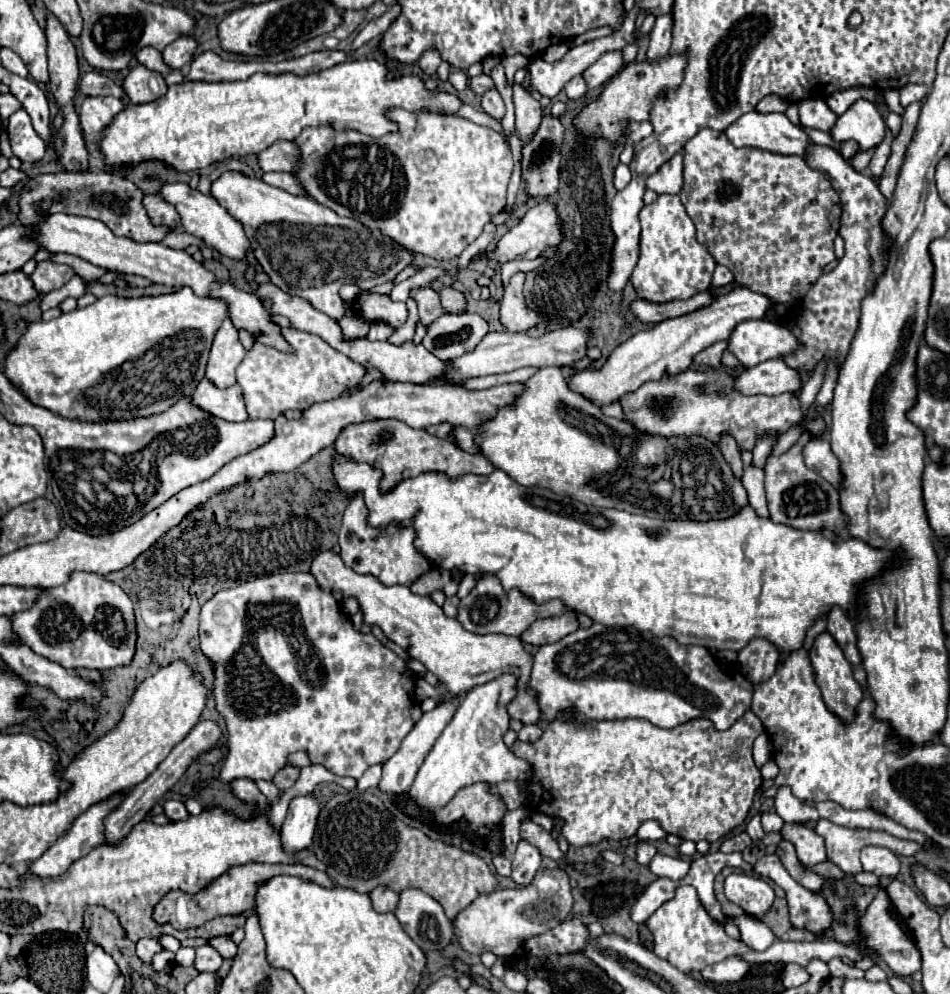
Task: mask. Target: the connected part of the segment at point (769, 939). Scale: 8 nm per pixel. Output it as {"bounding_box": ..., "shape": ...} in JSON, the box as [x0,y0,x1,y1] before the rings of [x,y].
{"bounding_box":[731,916,775,952],"shape":[[[747,916],[731,918],[731,920],[739,926],[741,940],[745,944],[749,944],[753,950],[763,952],[763,950],[767,950],[773,944],[775,936],[773,936],[773,932],[771,932],[771,928],[767,924],[755,920],[755,918],[747,918]]]}

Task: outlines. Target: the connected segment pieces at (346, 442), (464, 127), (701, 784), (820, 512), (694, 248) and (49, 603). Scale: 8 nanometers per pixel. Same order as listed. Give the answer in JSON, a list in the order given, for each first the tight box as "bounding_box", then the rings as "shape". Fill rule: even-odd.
[{"bounding_box":[333,418,495,492],"shape":[[[393,418],[345,426],[333,446],[337,452],[347,454],[357,462],[367,462],[371,466],[381,468],[385,474],[381,480],[381,492],[387,492],[403,478],[413,478],[421,472],[439,470],[457,478],[461,474],[491,474],[491,470],[495,470],[495,466],[483,456],[481,450],[477,450],[477,454],[469,454],[449,440],[427,434],[425,430],[415,430]]]},{"bounding_box":[295,108,513,262],"shape":[[[401,108],[391,110],[389,116],[399,124],[399,132],[381,138],[371,138],[357,130],[337,132],[327,126],[305,128],[301,136],[295,138],[303,156],[295,176],[319,204],[339,216],[355,218],[373,230],[377,228],[411,252],[431,256],[439,262],[453,260],[479,238],[485,224],[491,222],[491,216],[503,210],[513,172],[511,150],[493,128],[473,124],[459,116],[411,114]]]},{"bounding_box":[511,710,765,846],"shape":[[[747,710],[731,728],[727,730],[715,730],[713,728],[713,722],[707,720],[707,718],[693,718],[691,722],[685,722],[683,726],[677,726],[677,728],[671,728],[671,730],[663,730],[663,728],[657,728],[653,726],[651,722],[647,720],[637,720],[637,718],[629,718],[629,720],[611,720],[611,722],[585,722],[585,724],[579,724],[579,722],[561,722],[561,720],[555,720],[547,726],[547,730],[543,732],[541,740],[537,740],[535,744],[525,744],[521,740],[517,740],[511,750],[525,758],[531,766],[533,766],[533,778],[529,782],[529,800],[531,800],[531,806],[543,814],[549,814],[549,816],[557,816],[557,818],[563,818],[565,820],[565,826],[563,826],[563,836],[567,838],[569,844],[573,846],[585,846],[585,844],[597,844],[601,842],[603,838],[607,840],[621,840],[625,836],[633,836],[639,828],[641,822],[645,820],[655,820],[659,822],[659,826],[667,832],[667,834],[675,834],[683,840],[693,840],[693,842],[699,842],[699,840],[707,840],[707,842],[719,842],[725,834],[729,834],[735,826],[743,824],[747,814],[749,814],[749,808],[753,804],[753,796],[757,792],[757,788],[761,786],[763,778],[761,778],[761,772],[759,768],[755,766],[753,762],[753,742],[759,734],[763,734],[765,728],[761,724],[761,720],[751,712]]]},{"bounding_box":[765,434,847,532],"shape":[[[803,434],[785,454],[769,456],[765,462],[765,492],[769,502],[769,514],[773,522],[799,528],[799,530],[821,530],[829,528],[833,532],[843,532],[847,528],[847,516],[839,508],[839,492],[815,470],[807,468],[803,462],[803,446],[809,440],[809,434]]]},{"bounding_box":[631,196,715,302],"shape":[[[659,196],[651,206],[641,210],[639,218],[639,260],[631,276],[637,296],[649,302],[669,302],[691,298],[693,294],[709,288],[715,260],[707,248],[695,240],[695,226],[687,216],[679,196]]]},{"bounding_box":[11,572,135,670],"shape":[[[75,572],[69,582],[41,590],[29,610],[11,616],[11,628],[35,654],[63,668],[107,670],[125,666],[135,654],[135,618],[131,598],[101,574]]]}]

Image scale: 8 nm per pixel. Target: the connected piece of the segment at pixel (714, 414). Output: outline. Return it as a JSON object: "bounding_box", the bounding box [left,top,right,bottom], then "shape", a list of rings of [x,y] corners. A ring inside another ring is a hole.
{"bounding_box":[621,370,803,450],"shape":[[[685,370],[673,378],[665,376],[663,380],[659,382],[647,382],[645,386],[641,386],[637,392],[633,394],[627,394],[621,398],[621,404],[623,404],[623,410],[625,410],[625,416],[627,420],[643,430],[643,432],[649,432],[649,434],[659,434],[659,436],[691,436],[691,434],[701,434],[713,442],[719,442],[719,434],[721,432],[731,432],[733,438],[737,440],[737,446],[743,448],[743,450],[753,450],[753,444],[759,436],[765,436],[765,434],[783,434],[789,430],[789,426],[793,422],[801,422],[803,416],[801,416],[801,408],[799,408],[799,400],[795,394],[779,394],[779,396],[763,396],[763,394],[757,394],[757,396],[743,396],[743,394],[737,394],[733,390],[733,376],[727,374],[727,372],[721,372],[721,370],[709,370],[709,372],[701,372],[701,370]],[[705,384],[705,392],[697,392],[695,388]],[[719,388],[725,388],[727,394],[725,396],[719,396],[717,390]]]}

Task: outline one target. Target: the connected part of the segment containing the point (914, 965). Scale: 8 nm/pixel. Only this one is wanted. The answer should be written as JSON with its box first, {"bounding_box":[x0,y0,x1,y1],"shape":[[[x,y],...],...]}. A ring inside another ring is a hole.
{"bounding_box":[859,890,921,976],"shape":[[[881,890],[877,894],[877,898],[871,902],[871,906],[867,908],[867,912],[863,914],[863,918],[859,920],[859,926],[865,934],[865,946],[873,948],[887,962],[887,966],[893,970],[895,976],[911,976],[921,966],[919,950],[917,950],[915,942],[901,930],[901,926],[889,916],[887,908],[889,908],[889,896],[885,890]]]}

